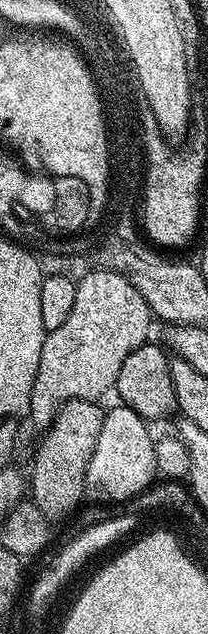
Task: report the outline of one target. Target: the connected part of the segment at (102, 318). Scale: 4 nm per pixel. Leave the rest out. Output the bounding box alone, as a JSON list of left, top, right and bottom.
[29,268,153,431]

